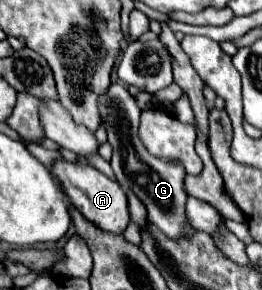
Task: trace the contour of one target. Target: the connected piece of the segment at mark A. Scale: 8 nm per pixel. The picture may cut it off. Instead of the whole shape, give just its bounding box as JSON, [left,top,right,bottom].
[52,161,130,233]

